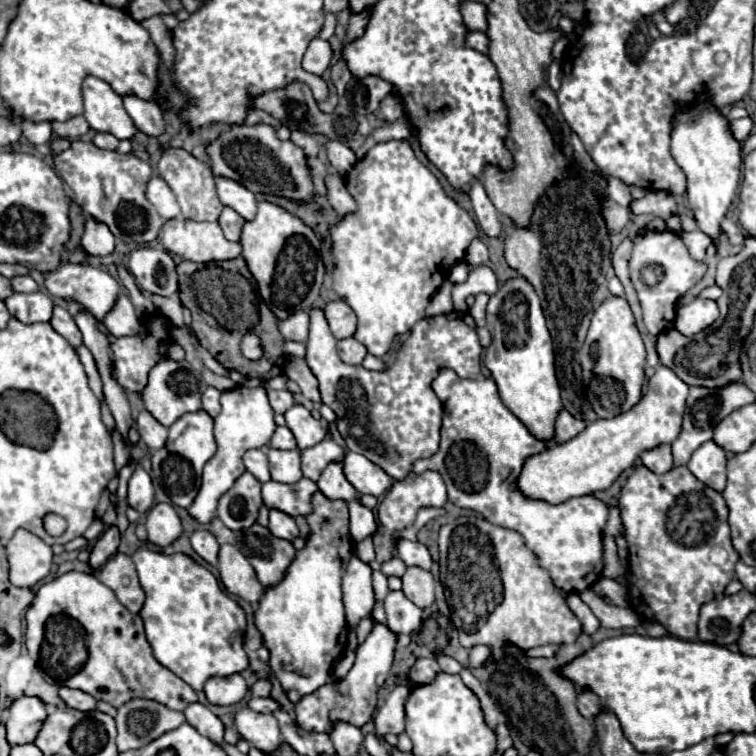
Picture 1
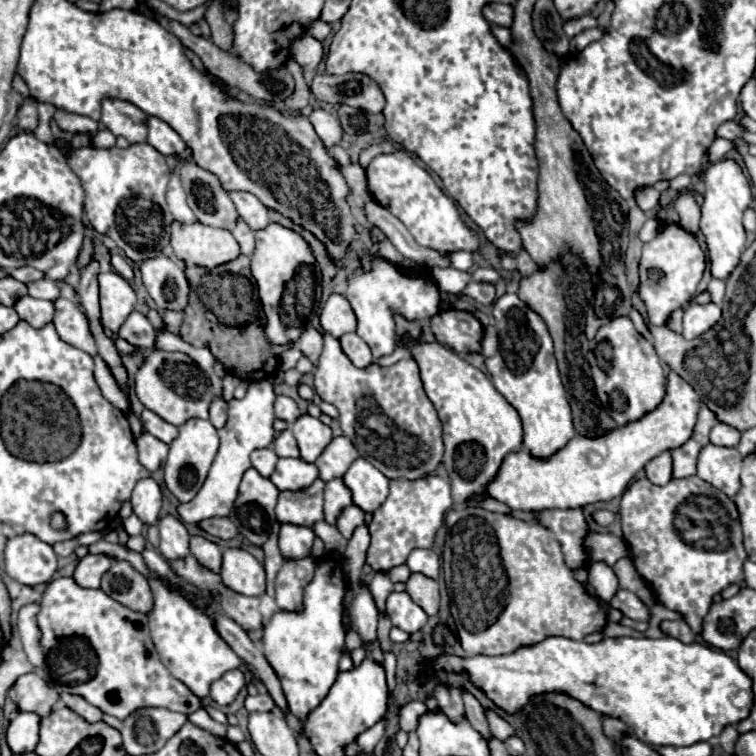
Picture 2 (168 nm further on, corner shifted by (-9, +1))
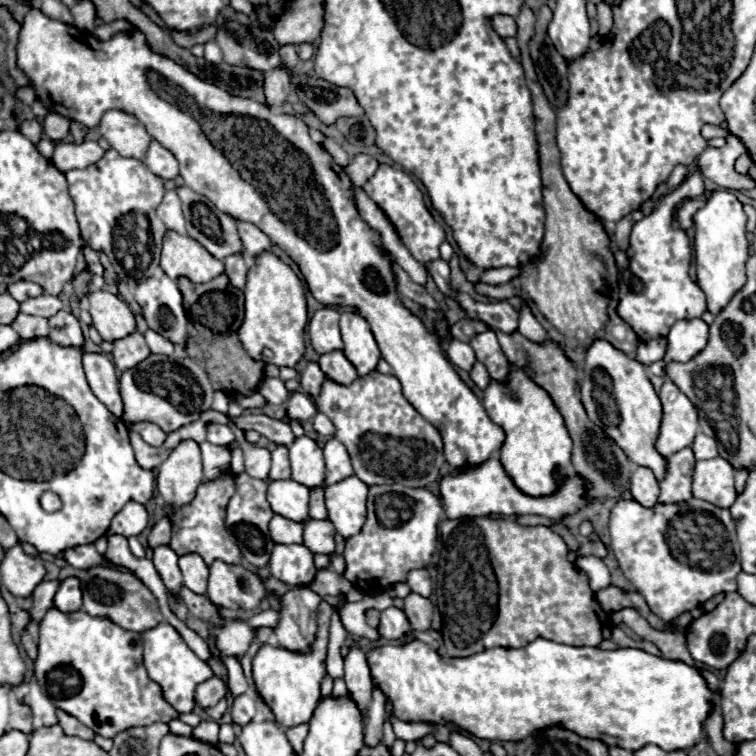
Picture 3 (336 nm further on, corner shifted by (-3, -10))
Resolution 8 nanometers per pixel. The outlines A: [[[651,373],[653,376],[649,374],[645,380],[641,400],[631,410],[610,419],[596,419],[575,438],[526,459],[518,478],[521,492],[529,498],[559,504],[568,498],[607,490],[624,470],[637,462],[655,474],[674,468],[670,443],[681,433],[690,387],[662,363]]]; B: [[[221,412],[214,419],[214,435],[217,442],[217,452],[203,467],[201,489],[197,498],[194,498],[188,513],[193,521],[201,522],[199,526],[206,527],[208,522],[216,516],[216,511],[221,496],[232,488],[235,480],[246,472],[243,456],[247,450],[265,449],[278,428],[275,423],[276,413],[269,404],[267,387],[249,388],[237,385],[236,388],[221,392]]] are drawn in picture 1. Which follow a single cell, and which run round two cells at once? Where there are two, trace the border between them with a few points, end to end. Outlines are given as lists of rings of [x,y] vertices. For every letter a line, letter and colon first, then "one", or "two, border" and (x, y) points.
A: two, border (669, 444), (660, 443), (650, 449), (646, 449), (638, 457), (639, 461)
B: one

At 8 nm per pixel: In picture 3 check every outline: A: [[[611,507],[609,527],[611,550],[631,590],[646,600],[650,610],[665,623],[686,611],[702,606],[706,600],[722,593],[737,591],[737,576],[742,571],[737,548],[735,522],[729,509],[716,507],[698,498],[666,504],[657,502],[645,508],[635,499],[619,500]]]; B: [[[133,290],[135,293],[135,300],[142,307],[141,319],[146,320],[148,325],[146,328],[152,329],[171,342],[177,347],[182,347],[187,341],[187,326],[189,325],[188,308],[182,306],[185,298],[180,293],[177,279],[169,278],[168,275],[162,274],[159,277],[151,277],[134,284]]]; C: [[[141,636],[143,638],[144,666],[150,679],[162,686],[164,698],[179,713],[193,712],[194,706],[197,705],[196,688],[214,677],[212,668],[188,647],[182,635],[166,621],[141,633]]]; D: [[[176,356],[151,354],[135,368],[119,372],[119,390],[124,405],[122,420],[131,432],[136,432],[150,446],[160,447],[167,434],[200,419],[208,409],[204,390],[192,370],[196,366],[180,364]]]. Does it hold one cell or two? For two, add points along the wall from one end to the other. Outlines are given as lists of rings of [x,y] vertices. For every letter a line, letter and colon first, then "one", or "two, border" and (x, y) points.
A: one
B: one
C: one
D: two, border (126, 424), (133, 421), (152, 421), (166, 435)

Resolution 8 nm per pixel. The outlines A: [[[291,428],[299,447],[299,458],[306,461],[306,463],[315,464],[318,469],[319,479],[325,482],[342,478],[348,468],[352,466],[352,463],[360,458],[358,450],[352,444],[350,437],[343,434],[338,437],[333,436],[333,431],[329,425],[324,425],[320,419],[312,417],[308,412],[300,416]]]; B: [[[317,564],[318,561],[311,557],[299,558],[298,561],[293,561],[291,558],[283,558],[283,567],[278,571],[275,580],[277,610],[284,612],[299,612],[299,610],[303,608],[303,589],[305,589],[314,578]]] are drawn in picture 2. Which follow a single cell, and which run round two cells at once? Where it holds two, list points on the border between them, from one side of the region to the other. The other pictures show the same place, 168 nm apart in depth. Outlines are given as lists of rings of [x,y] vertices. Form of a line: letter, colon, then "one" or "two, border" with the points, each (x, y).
A: two, border (333, 436), (317, 457), (315, 463)
B: one

